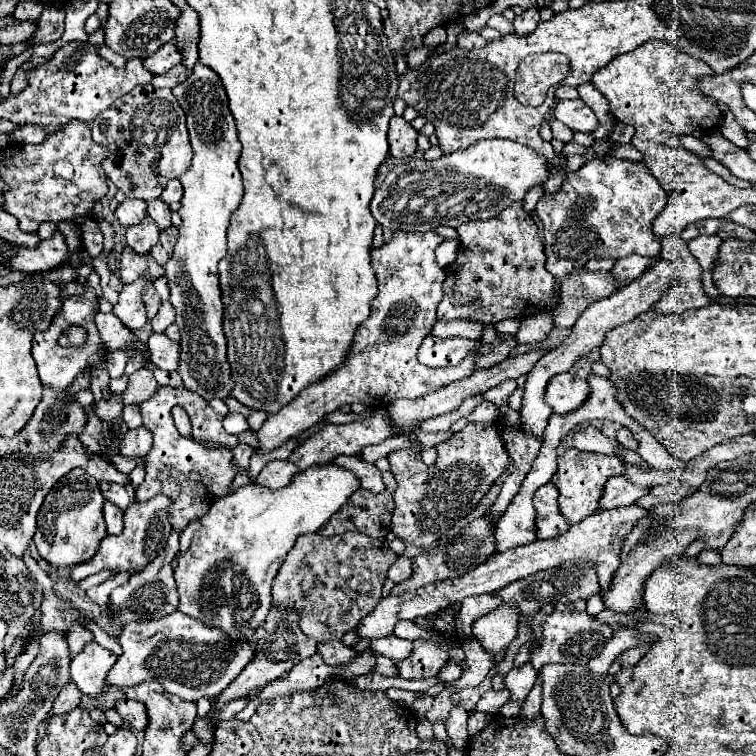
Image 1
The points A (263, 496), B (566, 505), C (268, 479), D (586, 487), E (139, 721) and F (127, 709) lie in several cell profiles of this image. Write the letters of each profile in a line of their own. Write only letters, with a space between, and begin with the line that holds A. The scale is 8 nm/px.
A
B D
C
E F

